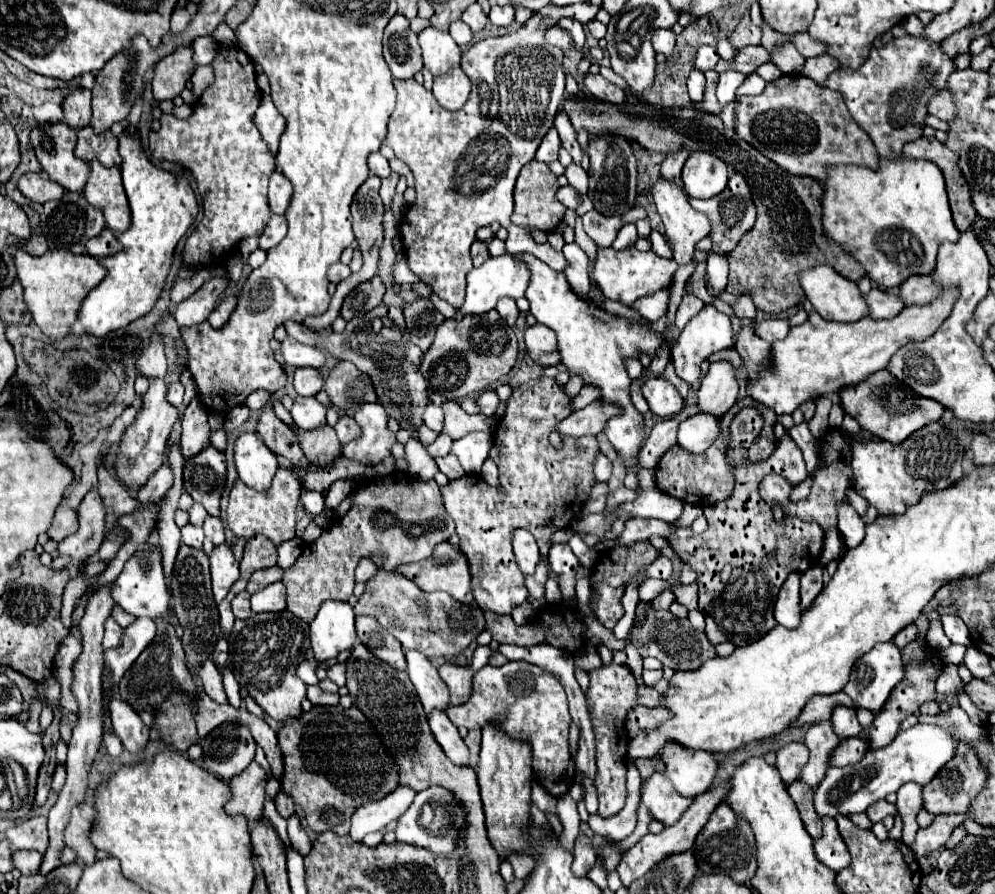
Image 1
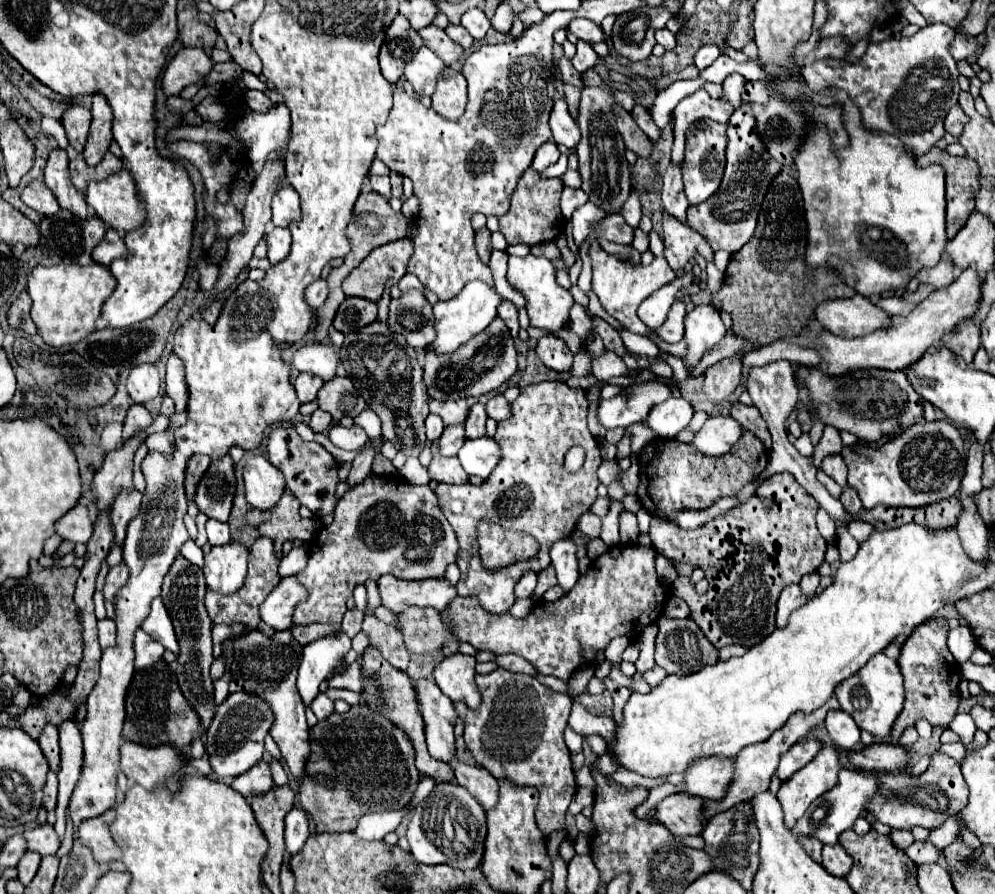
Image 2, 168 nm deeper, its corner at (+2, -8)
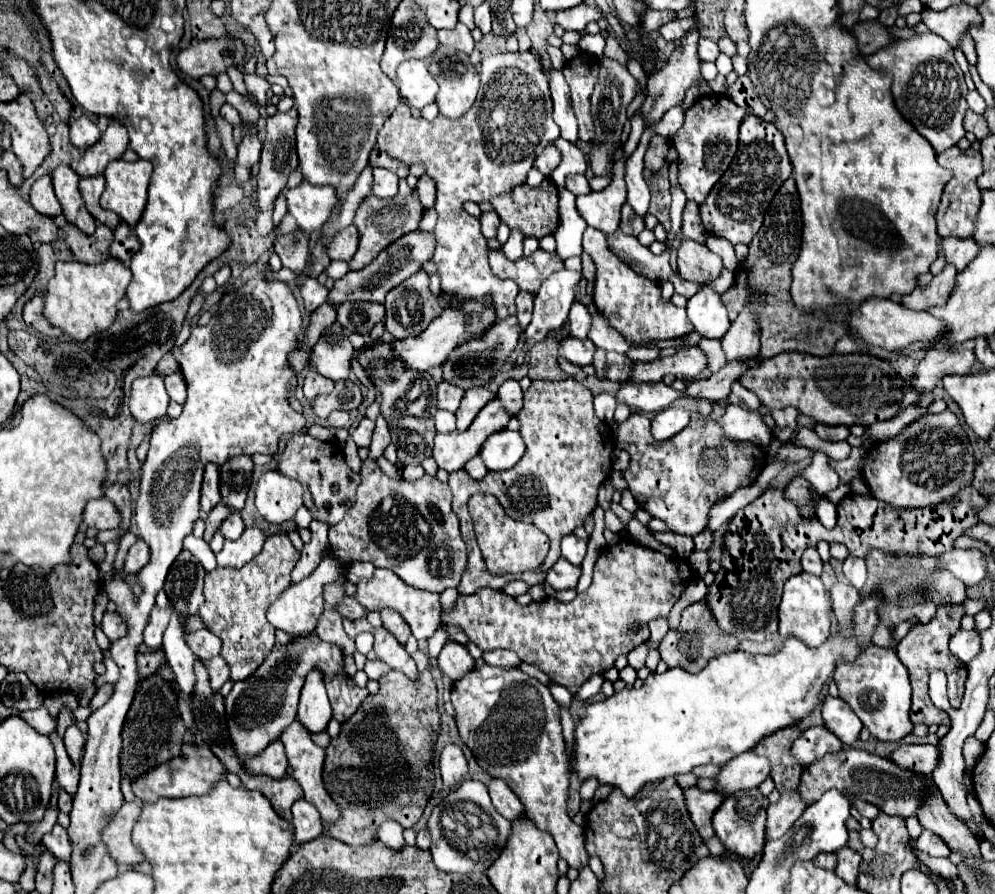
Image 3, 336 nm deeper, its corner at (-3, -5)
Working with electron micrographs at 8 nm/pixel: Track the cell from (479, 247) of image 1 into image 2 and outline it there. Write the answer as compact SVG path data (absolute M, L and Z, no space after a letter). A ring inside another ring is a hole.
M488 229L476 233L476 251L478 251L478 257L480 257L482 263L488 263L490 261L492 245L490 245L490 231Z

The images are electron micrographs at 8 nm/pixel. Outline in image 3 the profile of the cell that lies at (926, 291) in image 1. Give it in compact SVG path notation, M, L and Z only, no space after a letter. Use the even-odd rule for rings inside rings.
M947 238L941 242L941 248L947 256L947 262L953 264L959 272L977 256L979 244L973 238Z

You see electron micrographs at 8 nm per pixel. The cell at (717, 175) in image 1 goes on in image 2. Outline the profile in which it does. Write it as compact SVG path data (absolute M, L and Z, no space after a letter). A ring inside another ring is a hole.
M706 119L704 129L696 127L688 129L682 175L684 175L684 193L690 205L698 205L718 191L724 175L724 165L726 165L726 125Z

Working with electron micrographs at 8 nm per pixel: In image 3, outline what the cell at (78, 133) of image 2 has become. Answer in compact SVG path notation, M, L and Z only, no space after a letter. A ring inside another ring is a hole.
M85 114L79 116L71 124L71 144L75 148L89 148L101 138L101 132L93 120L89 120Z

